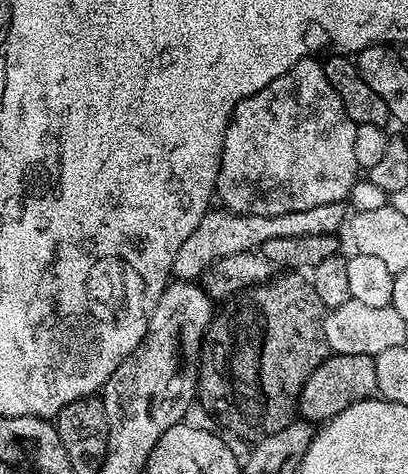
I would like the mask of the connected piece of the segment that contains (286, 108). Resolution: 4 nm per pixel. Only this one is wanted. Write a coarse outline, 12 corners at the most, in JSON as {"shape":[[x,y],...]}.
{"shape":[[323,61],[236,106],[217,199],[282,215],[349,197],[358,125]]}

